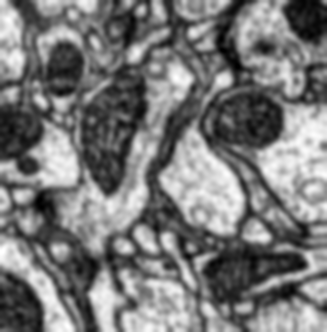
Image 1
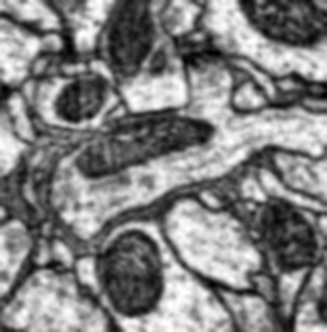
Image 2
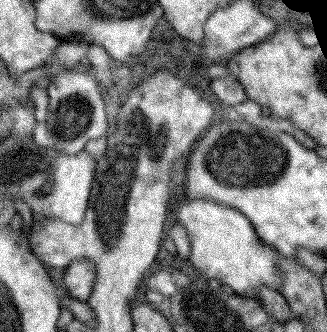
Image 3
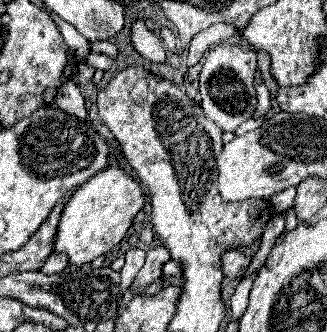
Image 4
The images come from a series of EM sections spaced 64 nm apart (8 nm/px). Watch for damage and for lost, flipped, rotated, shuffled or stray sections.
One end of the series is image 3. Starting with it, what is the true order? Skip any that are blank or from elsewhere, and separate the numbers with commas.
3, 2, 4, 1

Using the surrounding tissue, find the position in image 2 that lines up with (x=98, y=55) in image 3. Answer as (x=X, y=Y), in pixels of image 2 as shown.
(x=21, y=126)

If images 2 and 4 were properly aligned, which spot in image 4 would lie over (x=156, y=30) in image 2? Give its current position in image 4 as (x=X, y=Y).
(x=304, y=164)

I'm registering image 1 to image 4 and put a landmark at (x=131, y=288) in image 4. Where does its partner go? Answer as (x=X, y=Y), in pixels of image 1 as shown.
(x=174, y=268)

